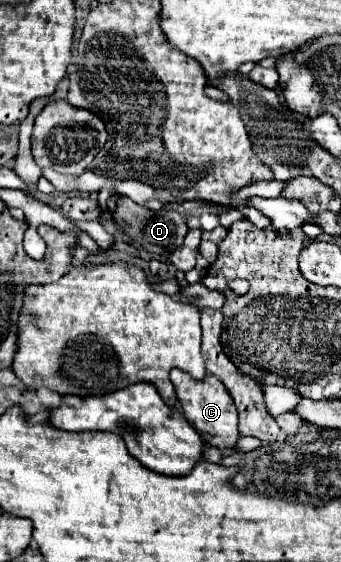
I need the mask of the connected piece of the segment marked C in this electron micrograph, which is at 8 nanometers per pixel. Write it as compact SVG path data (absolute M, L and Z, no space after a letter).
M181 369L171 371L171 383L175 387L177 399L183 405L183 413L187 421L201 433L205 443L215 445L219 449L233 447L237 443L239 431L237 431L237 409L233 405L231 395L225 391L225 385L215 375L205 375L205 379L197 381L189 373Z

